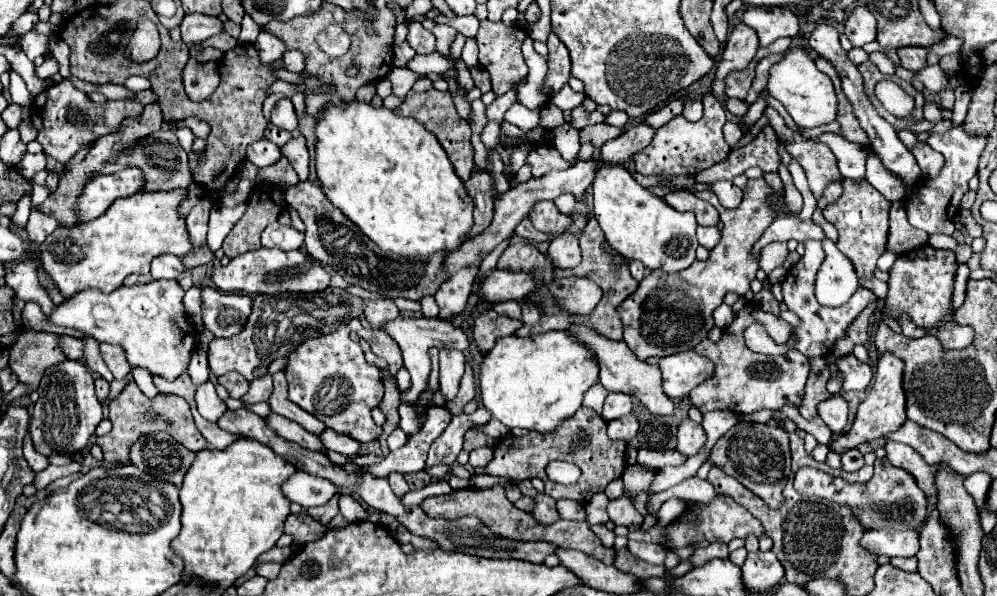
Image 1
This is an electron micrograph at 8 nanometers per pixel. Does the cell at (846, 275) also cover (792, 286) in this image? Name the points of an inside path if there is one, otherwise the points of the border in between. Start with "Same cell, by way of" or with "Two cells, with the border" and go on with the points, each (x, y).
Two cells, with the border (825, 252), (825, 260), (821, 263), (815, 281), (815, 297), (818, 299), (818, 302), (821, 305), (832, 307)

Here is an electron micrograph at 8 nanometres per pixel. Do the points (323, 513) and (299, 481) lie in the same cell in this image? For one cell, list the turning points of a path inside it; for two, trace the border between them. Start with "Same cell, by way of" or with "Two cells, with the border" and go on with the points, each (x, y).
Two cells, with the border (307, 509), (323, 506), (328, 500), (332, 499), (334, 494), (339, 493)

